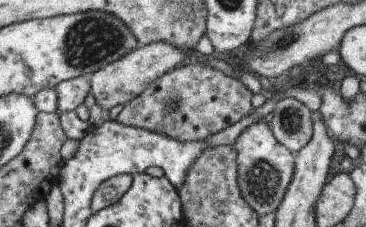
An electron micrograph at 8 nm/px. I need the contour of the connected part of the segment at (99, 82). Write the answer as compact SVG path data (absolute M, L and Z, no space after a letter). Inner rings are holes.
M166 42L138 45L130 53L89 75L89 91L93 94L94 103L106 111L116 105L132 101L151 81L176 65L182 64L184 57L186 54L181 49Z

